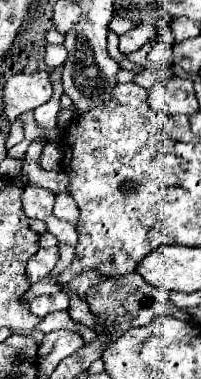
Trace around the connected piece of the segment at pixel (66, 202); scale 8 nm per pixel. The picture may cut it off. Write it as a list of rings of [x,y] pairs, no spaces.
[[[66,193],[56,194],[53,214],[61,220],[71,222],[73,225],[79,219],[79,209],[71,196]]]

